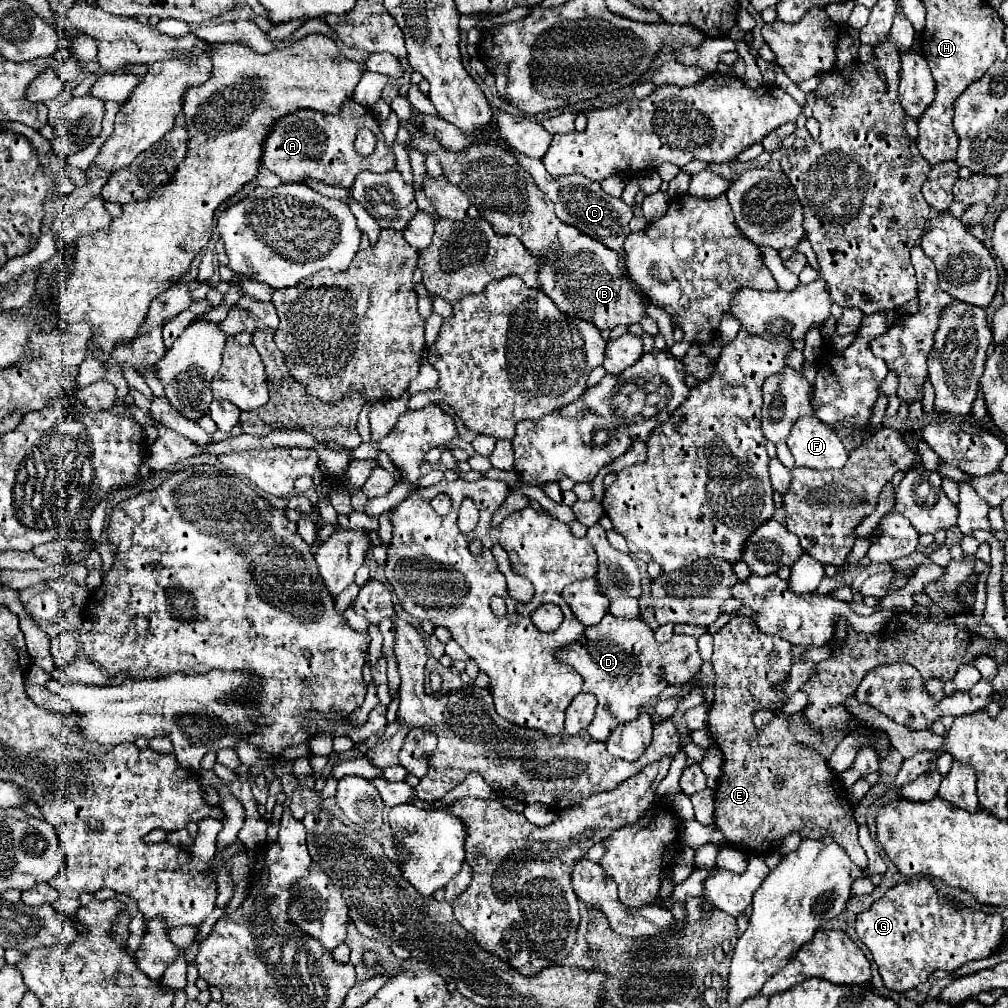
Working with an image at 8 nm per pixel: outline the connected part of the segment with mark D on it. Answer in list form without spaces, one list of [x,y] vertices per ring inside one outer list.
[[[607,612],[597,626],[585,628],[583,638],[585,647],[579,642],[571,646],[571,650],[561,650],[555,656],[559,662],[567,662],[567,666],[573,666],[573,670],[583,676],[583,692],[597,696],[597,714],[587,730],[595,740],[601,742],[607,740],[619,724],[639,718],[643,712],[641,708],[651,712],[665,686],[685,684],[701,670],[703,664],[697,638],[673,636],[673,640],[665,644],[657,644],[649,624],[641,618],[625,620]]]

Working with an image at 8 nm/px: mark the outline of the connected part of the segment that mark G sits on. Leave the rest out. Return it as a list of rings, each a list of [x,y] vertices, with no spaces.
[[[909,880],[893,886],[881,900],[873,902],[869,910],[861,912],[855,922],[855,932],[865,948],[871,952],[883,984],[889,990],[907,992],[923,984],[935,970],[955,970],[961,968],[965,962],[981,960],[997,952],[1003,942],[1003,918],[997,914],[973,912],[969,908],[955,910],[947,900],[939,900],[939,894],[929,880]]]

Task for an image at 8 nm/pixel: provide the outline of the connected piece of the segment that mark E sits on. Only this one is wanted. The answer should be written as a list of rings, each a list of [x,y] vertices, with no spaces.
[[[737,616],[727,626],[723,626],[719,632],[715,632],[713,636],[715,640],[715,648],[713,648],[713,656],[711,656],[711,666],[713,666],[713,672],[715,672],[715,688],[713,688],[713,694],[715,694],[715,702],[711,706],[711,712],[709,712],[709,732],[715,740],[715,744],[719,746],[719,750],[723,752],[723,774],[719,778],[719,788],[715,792],[715,826],[725,834],[725,840],[727,844],[733,844],[733,846],[739,846],[739,848],[747,848],[747,850],[753,850],[753,854],[767,854],[769,850],[775,848],[775,842],[779,842],[779,838],[791,834],[791,832],[799,832],[803,838],[823,838],[823,834],[835,834],[835,838],[839,838],[839,842],[843,842],[843,846],[847,846],[847,854],[851,854],[851,860],[857,864],[857,866],[867,866],[867,856],[861,848],[861,844],[857,842],[857,820],[853,816],[853,806],[849,802],[849,796],[847,792],[843,790],[843,782],[835,780],[837,776],[833,774],[833,770],[827,766],[827,762],[817,754],[817,752],[811,752],[809,748],[801,748],[799,744],[793,742],[793,734],[791,734],[791,718],[789,716],[783,716],[783,714],[777,714],[777,718],[767,724],[763,730],[755,730],[753,726],[753,712],[755,710],[761,710],[761,708],[773,708],[777,712],[777,704],[779,700],[787,698],[783,694],[775,694],[773,692],[773,684],[777,682],[783,682],[791,670],[791,644],[779,636],[769,636],[769,634],[763,634],[759,632],[757,624],[752,617]]]

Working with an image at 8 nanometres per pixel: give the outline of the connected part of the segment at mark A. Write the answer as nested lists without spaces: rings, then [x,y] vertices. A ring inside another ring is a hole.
[[[349,98],[343,110],[335,116],[319,114],[315,110],[299,110],[299,114],[287,114],[287,118],[281,118],[275,124],[275,130],[271,130],[271,136],[267,136],[261,166],[275,172],[283,184],[307,182],[311,178],[311,180],[319,180],[331,186],[351,188],[355,176],[363,170],[369,170],[369,172],[393,170],[395,154],[391,154],[391,148],[385,144],[383,132],[373,112],[357,104],[353,98]],[[365,126],[377,136],[377,148],[367,158],[359,156],[353,150],[353,140],[355,140],[357,130]]]

